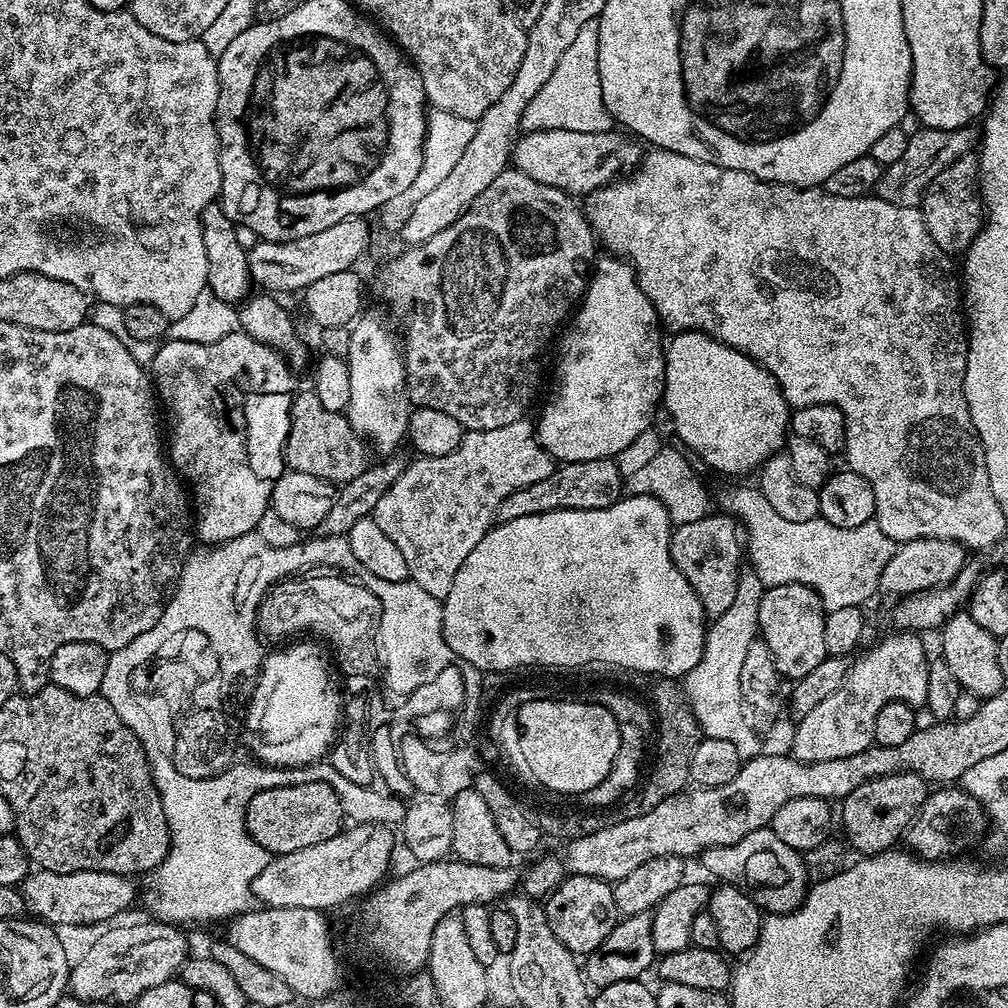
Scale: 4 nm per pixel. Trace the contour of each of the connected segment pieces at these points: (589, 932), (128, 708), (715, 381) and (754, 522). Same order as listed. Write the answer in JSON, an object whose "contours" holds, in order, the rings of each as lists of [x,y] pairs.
{"contours":[[[[569,875],[548,895],[544,913],[558,942],[562,942],[562,946],[566,946],[574,954],[587,954],[598,950],[598,946],[606,942],[612,927],[618,923],[612,903],[612,884],[593,876]]],[[[247,532],[225,544],[204,546],[201,552],[193,551],[185,559],[180,579],[176,581],[162,618],[158,618],[158,622],[154,622],[146,634],[138,634],[134,642],[115,649],[109,655],[106,678],[102,678],[99,695],[104,696],[110,706],[114,706],[118,718],[122,718],[122,722],[126,722],[126,726],[130,726],[132,733],[142,742],[170,830],[170,850],[156,871],[151,873],[149,880],[152,881],[148,889],[142,892],[142,904],[144,900],[145,906],[156,915],[153,917],[157,921],[177,926],[208,924],[211,920],[228,922],[249,911],[254,904],[252,880],[262,874],[270,859],[269,852],[254,842],[244,824],[244,810],[250,798],[267,788],[290,786],[292,783],[316,778],[316,768],[304,768],[304,772],[264,772],[264,768],[236,768],[236,772],[228,772],[228,776],[220,776],[220,780],[204,780],[204,784],[196,784],[196,780],[180,776],[180,704],[240,704],[244,696],[247,696],[249,685],[252,684],[251,675],[256,671],[257,663],[257,649],[251,631],[253,605],[261,589],[272,577],[308,563],[338,564],[350,568],[360,573],[363,585],[375,590],[376,596],[380,596],[380,601],[384,603],[382,639],[385,646],[382,657],[388,664],[392,664],[392,668],[396,668],[396,672],[400,672],[400,668],[420,668],[420,672],[443,672],[448,665],[460,668],[460,659],[444,640],[444,605],[441,601],[426,594],[426,590],[413,584],[411,579],[386,582],[382,578],[374,578],[374,574],[370,574],[370,570],[366,570],[366,566],[354,558],[354,550],[350,550],[345,537],[316,536],[311,539],[305,539],[294,546],[271,548],[255,532]]],[[[677,332],[671,338],[673,340],[667,341],[664,349],[662,404],[665,409],[668,407],[668,416],[681,440],[679,443],[689,453],[697,452],[714,471],[725,472],[728,478],[744,478],[747,472],[755,473],[773,452],[785,447],[790,432],[790,405],[778,382],[749,356],[704,332]]],[[[728,482],[725,488],[715,489],[714,500],[720,503],[719,511],[732,517],[737,521],[742,529],[743,539],[746,541],[746,560],[765,588],[774,586],[790,586],[791,584],[801,584],[810,586],[814,594],[822,602],[825,613],[834,610],[842,610],[846,606],[860,608],[871,598],[877,595],[882,578],[882,570],[886,570],[886,562],[898,547],[897,541],[892,540],[875,522],[869,522],[862,526],[853,528],[843,528],[834,526],[830,522],[819,518],[810,522],[789,522],[787,518],[782,518],[770,507],[770,502],[761,494],[759,487],[747,488],[744,482]]]]}

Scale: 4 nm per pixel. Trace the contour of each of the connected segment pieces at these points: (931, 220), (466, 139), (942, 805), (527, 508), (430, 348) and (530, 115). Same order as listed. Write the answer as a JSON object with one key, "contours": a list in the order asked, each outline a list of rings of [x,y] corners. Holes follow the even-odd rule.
{"contours":[[[[969,154],[958,158],[938,178],[924,189],[924,199],[919,207],[924,216],[926,230],[937,246],[949,254],[963,254],[972,245],[972,239],[980,233],[986,219],[986,209],[978,191],[979,159]],[[957,252],[957,253],[956,253]]],[[[441,108],[429,111],[427,117],[428,131],[424,137],[424,165],[418,170],[418,178],[414,178],[414,182],[410,182],[410,186],[402,190],[402,194],[390,198],[390,202],[386,202],[378,212],[385,230],[392,234],[399,233],[406,218],[410,218],[413,206],[422,202],[423,196],[430,194],[430,190],[435,190],[447,178],[450,170],[454,170],[458,158],[462,158],[466,146],[470,146],[470,138],[474,138],[475,120],[458,118],[458,114],[450,114]]],[[[940,786],[929,791],[920,813],[906,833],[906,844],[921,860],[947,860],[959,857],[976,839],[986,825],[986,813],[974,797],[960,786]]],[[[612,458],[561,463],[550,478],[542,478],[542,482],[534,482],[534,486],[522,486],[522,490],[514,490],[514,494],[502,502],[498,516],[501,521],[506,521],[558,510],[602,510],[622,498],[625,479]]],[[[515,166],[505,168],[471,206],[442,234],[434,234],[425,244],[405,247],[401,256],[396,256],[376,276],[376,292],[404,319],[404,340],[402,336],[402,355],[404,358],[404,377],[408,383],[408,398],[413,405],[430,410],[442,410],[450,414],[465,430],[498,430],[498,426],[510,426],[510,422],[525,419],[528,407],[536,396],[536,387],[540,384],[540,359],[548,348],[548,343],[561,331],[560,323],[567,321],[579,305],[590,275],[593,263],[592,247],[597,247],[598,240],[588,225],[577,201],[568,193],[542,182],[534,182],[530,174],[522,174]]],[[[599,20],[586,22],[574,38],[574,43],[558,58],[554,74],[550,74],[546,86],[530,98],[530,106],[522,114],[521,129],[524,132],[546,130],[578,130],[579,132],[611,132],[612,116],[602,102],[602,78],[598,74]]]]}

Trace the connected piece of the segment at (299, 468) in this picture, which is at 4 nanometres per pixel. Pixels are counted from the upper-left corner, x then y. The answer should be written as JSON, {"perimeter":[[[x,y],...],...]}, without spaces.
{"perimeter":[[[300,390],[295,393],[292,421],[284,443],[284,458],[291,471],[314,474],[314,478],[322,478],[328,484],[339,486],[358,478],[358,474],[369,467],[369,449],[364,437],[350,426],[347,415],[330,411],[327,403],[315,391],[312,392]]]}

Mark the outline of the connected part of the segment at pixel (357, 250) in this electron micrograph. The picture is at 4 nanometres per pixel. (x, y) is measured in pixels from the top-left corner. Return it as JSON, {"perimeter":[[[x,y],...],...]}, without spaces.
{"perimeter":[[[349,216],[342,222],[334,222],[334,226],[326,226],[326,230],[318,230],[318,234],[306,234],[306,238],[290,242],[260,239],[253,248],[247,249],[251,283],[268,294],[300,294],[320,278],[355,269],[356,259],[368,248],[368,222],[359,216]]]}

